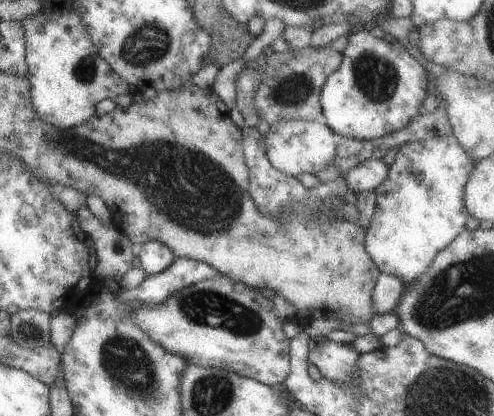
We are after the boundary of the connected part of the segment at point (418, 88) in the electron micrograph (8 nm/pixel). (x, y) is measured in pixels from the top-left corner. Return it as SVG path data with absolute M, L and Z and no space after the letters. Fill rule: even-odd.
M378 25L350 32L340 67L319 93L322 119L340 137L375 140L406 127L420 112L431 88L426 69L408 49Z

